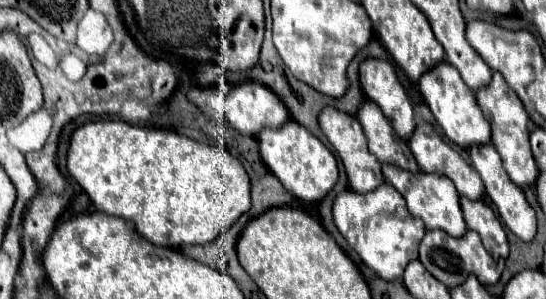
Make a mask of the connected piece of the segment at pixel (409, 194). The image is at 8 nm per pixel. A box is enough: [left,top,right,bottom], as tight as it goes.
[382,165,466,237]

